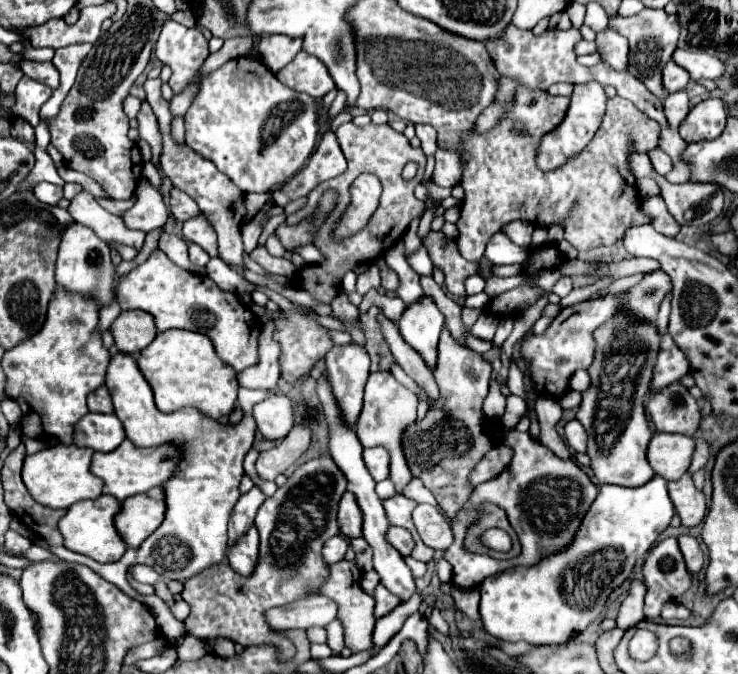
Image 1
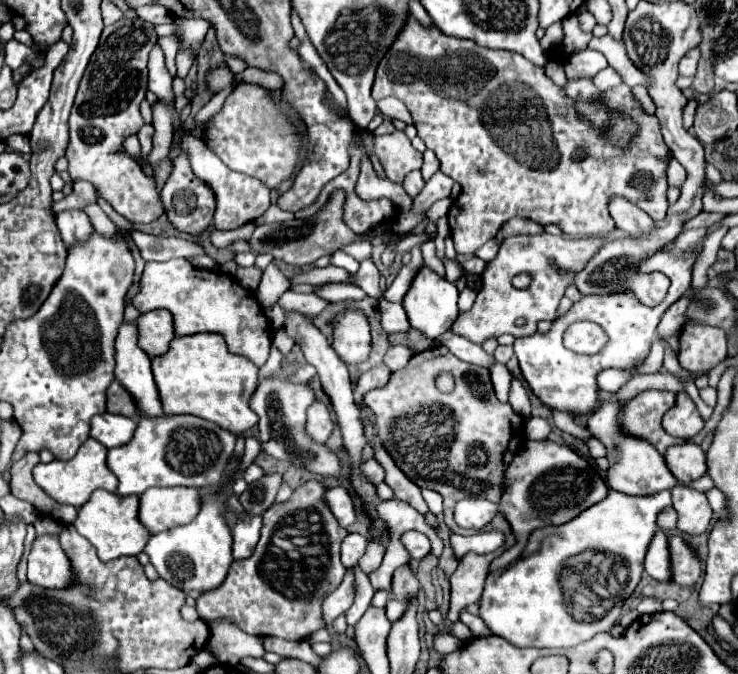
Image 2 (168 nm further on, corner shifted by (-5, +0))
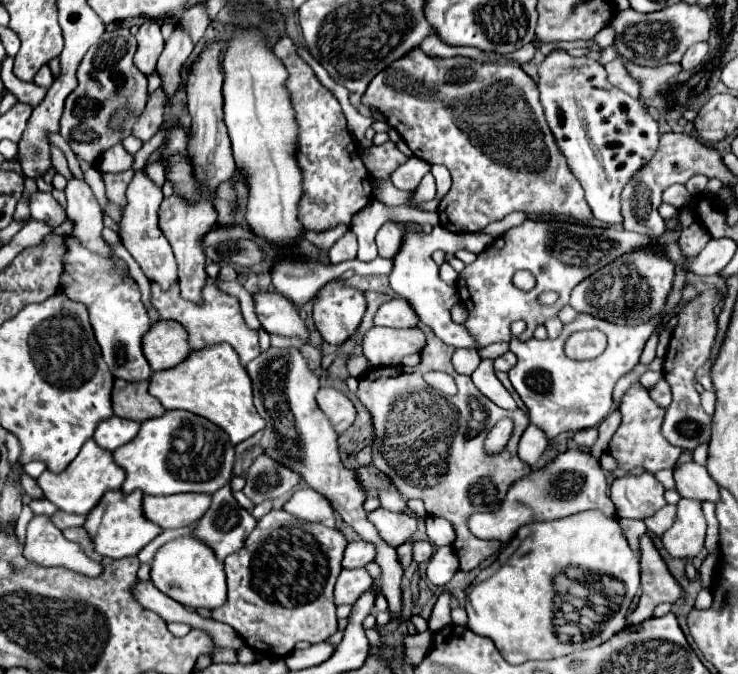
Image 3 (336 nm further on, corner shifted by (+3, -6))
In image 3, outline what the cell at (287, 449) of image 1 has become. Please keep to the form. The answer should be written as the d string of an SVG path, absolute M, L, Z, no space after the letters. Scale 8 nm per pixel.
M321 388L315 396L319 410L329 418L331 426L337 434L345 432L355 420L355 406L349 402L347 396L333 388Z

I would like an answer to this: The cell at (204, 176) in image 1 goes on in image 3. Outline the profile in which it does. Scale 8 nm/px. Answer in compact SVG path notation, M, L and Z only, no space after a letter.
M153 22L143 24L137 32L137 42L139 42L139 48L135 54L135 66L145 76L151 76L155 72L157 60L163 52L163 38L159 32L159 24L153 24Z

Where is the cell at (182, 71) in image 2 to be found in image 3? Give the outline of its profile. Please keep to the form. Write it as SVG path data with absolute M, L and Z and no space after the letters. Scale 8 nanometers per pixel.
M205 4L203 6L197 6L189 12L185 12L177 24L181 24L185 28L185 32L191 36L193 44L197 44L201 40L201 36L205 34L207 26L209 26L209 20L207 20L207 14L205 14Z

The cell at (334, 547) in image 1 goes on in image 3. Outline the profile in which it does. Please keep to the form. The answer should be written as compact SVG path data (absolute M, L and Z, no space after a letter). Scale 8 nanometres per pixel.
M363 540L349 542L343 554L343 568L363 568L375 558L373 554L375 554L373 544L365 544Z

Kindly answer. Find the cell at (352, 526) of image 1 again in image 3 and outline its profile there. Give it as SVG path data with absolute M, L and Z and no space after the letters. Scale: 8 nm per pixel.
M311 488L297 490L283 508L287 512L291 512L293 516L297 516L299 520L321 522L329 528L335 528L335 510L331 508L331 504L325 496L321 496L319 492L315 492Z

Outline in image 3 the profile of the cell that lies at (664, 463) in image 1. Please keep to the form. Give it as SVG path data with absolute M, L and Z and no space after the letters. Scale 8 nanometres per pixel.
M685 462L685 464L677 464L673 470L675 476L675 484L677 484L677 492L683 498L693 498L693 500L719 500L719 486L715 484L715 480L709 476L709 472L705 470L705 466L697 464L697 462Z

